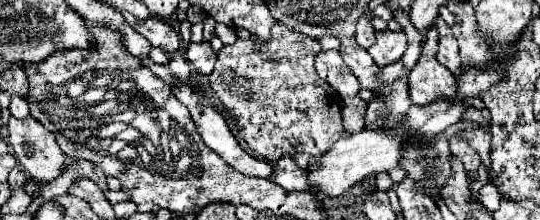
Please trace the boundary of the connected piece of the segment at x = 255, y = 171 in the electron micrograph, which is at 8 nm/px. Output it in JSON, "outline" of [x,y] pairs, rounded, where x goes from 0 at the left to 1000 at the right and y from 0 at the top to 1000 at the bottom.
{"outline":[[[265,273],[265,291],[276,300],[276,309],[283,318],[283,336],[291,336],[298,364],[306,364],[306,373],[317,391],[317,409],[328,427],[328,445],[331,445],[331,455],[346,482],[346,500],[354,509],[354,536],[357,536],[357,555],[361,555],[361,573],[365,573],[365,600],[372,609],[376,645],[380,645],[391,682],[398,682],[398,691],[402,691],[424,755],[431,755],[439,782],[446,782],[446,791],[454,791],[454,800],[498,809],[498,800],[506,791],[506,745],[502,745],[502,736],[491,736],[491,727],[480,727],[480,718],[469,718],[465,700],[457,700],[457,691],[446,673],[446,655],[439,645],[439,627],[428,609],[428,591],[420,582],[413,527],[409,527],[391,473],[369,455],[369,445],[354,418],[354,400],[346,391],[346,373],[324,391],[324,355],[320,355],[320,336],[309,318],[309,300],[302,300],[302,291],[287,291],[283,273]]]}

